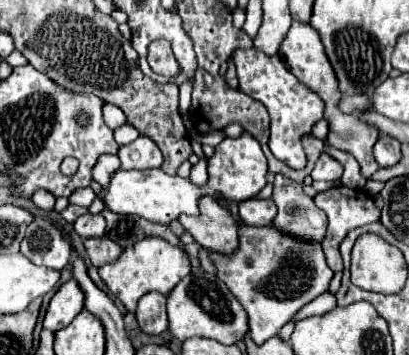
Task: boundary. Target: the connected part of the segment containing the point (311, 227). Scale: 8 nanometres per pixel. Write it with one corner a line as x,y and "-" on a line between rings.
275,175
273,181
273,201
279,207
279,213
273,225
285,233
321,241
327,227
327,217
317,209
313,199
305,195
303,187
289,177

